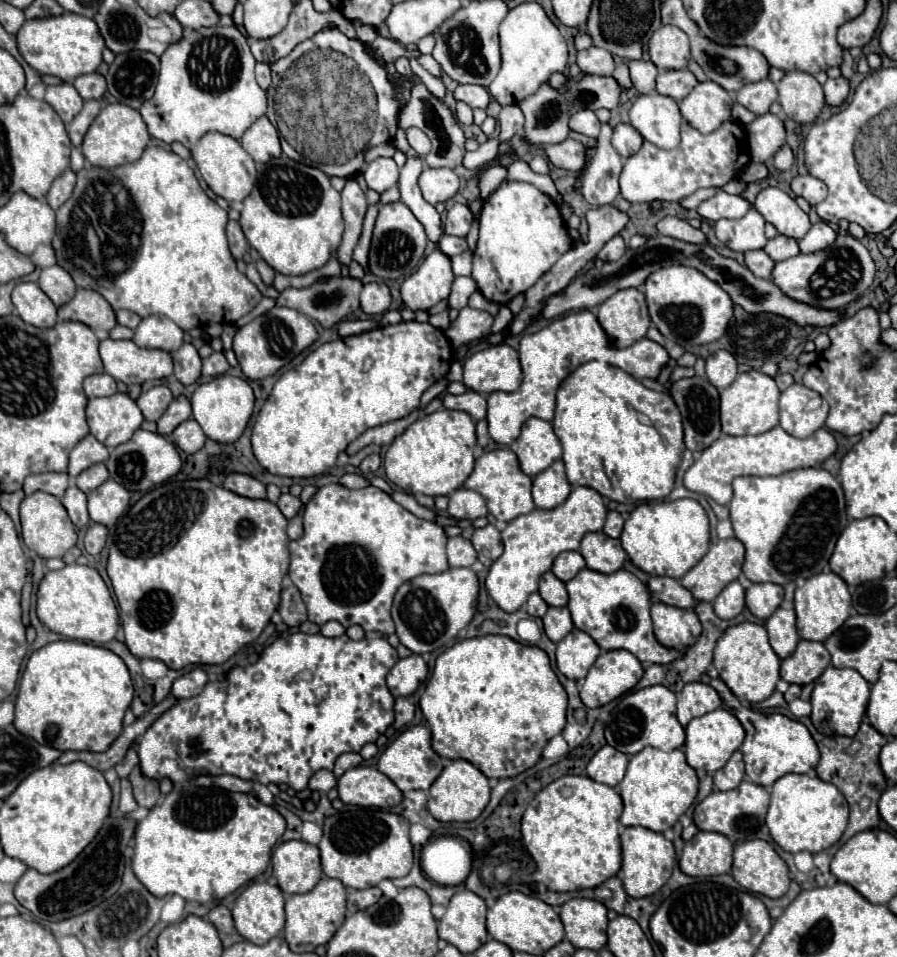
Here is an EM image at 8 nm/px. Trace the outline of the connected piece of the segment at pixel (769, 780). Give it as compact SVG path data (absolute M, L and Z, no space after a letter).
M709 679L707 681L713 689L717 689L717 693L721 695L721 699L725 701L725 705L731 709L731 713L741 721L747 737L741 745L741 753L743 753L743 761L745 761L745 773L747 777L763 787L771 787L779 777L787 775L787 773L807 773L809 769L813 769L819 763L819 749L817 743L813 741L809 729L795 719L789 719L781 713L771 713L771 715L763 715L751 709L745 709L739 699L731 693L731 689L719 679Z

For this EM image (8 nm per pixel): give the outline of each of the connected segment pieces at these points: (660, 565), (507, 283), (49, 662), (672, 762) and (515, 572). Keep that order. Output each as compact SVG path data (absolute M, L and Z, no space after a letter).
M695 499L643 502L625 521L621 543L641 571L681 579L709 549L709 517Z
M503 181L499 189L483 201L483 209L479 215L479 241L473 253L473 279L481 293L501 305L507 305L515 295L525 293L535 281L573 245L567 225L551 197L541 193L531 183L519 181Z
M53 641L37 651L27 661L21 675L19 695L15 701L15 729L33 737L41 745L55 747L59 751L105 751L123 729L123 715L133 699L133 683L127 665L119 655L105 647L97 647L83 641Z
M645 747L629 759L627 773L619 783L619 795L623 799L621 825L641 825L651 831L665 831L677 823L677 819L693 805L699 789L695 769L687 763L681 749L661 751Z
M575 487L567 501L555 509L535 509L507 523L503 531L503 555L491 565L485 579L485 589L499 609L513 613L521 609L527 597L537 591L539 577L551 569L555 557L563 551L579 549L585 533L601 531L607 517L607 507L601 495L591 487Z

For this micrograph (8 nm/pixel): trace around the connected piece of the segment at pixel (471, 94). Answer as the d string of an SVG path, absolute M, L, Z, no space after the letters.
M459 85L457 89L455 89L455 99L459 99L459 101L465 101L469 107L481 107L481 109L485 109L487 105L489 105L489 93L487 93L487 89L485 87L481 87L481 85Z

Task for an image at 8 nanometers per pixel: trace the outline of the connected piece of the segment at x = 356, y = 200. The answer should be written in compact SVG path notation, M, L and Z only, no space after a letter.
M349 179L345 189L341 191L341 211L343 211L343 221L345 221L345 233L343 233L343 241L337 251L337 257L341 263L351 263L353 259L351 253L361 235L363 217L367 211L365 193L355 179Z

